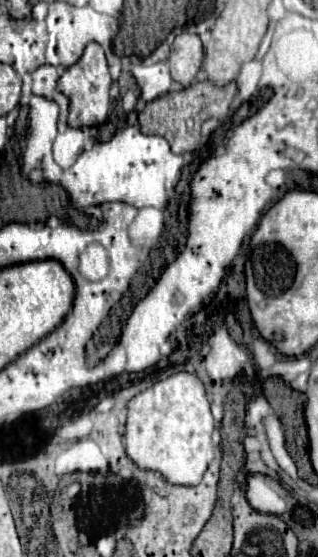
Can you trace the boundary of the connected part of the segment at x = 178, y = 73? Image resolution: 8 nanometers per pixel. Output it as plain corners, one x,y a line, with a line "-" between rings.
191,33
177,35
169,55
171,77
185,87
191,85
197,71
201,69
201,61
203,61
203,45
199,35

